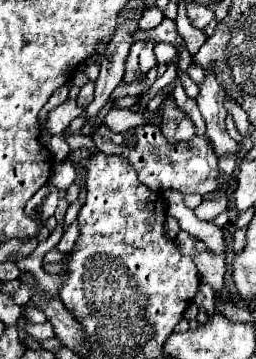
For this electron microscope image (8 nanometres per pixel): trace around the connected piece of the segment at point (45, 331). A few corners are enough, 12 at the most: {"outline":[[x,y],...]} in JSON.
{"outline":[[26,320],[24,332],[34,340],[54,338],[52,324],[32,324]]}

